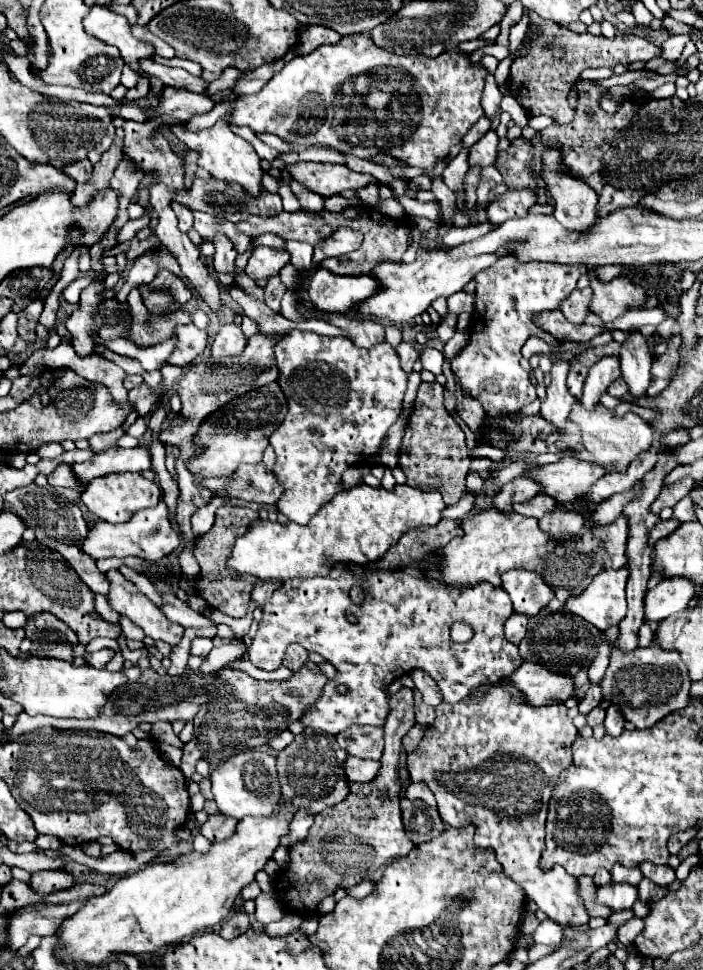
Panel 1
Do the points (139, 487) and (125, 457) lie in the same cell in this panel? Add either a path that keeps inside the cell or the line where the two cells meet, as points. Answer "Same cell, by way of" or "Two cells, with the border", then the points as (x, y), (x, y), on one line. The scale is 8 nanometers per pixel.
Two cells, with the border (83, 487), (85, 487), (85, 485), (88, 484), (88, 482), (94, 480), (94, 478), (107, 476), (108, 474), (124, 472), (141, 473)

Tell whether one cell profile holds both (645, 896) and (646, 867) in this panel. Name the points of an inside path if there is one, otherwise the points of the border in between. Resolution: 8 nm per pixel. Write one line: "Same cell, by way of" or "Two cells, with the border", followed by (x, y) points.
Two cells, with the border (645, 877), (648, 878), (648, 880), (655, 882), (656, 884), (667, 885)

